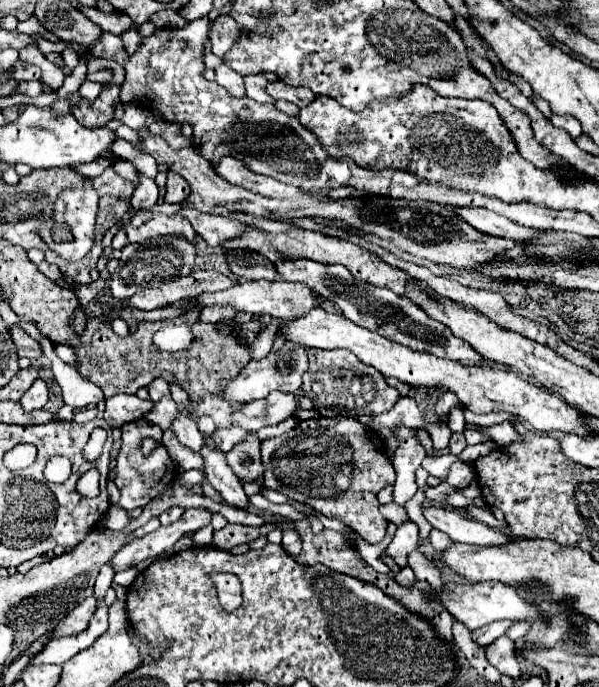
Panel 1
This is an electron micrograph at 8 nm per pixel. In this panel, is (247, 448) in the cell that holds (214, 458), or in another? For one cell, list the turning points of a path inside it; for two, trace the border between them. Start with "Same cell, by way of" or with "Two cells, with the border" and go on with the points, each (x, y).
Two cells, with the border (225, 454), (225, 458), (228, 462), (228, 465), (231, 467), (231, 470), (238, 476), (239, 482), (242, 482), (243, 484)

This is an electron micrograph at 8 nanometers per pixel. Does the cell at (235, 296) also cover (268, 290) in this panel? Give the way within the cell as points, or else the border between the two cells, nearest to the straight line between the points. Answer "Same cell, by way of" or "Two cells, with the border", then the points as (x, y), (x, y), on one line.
Same cell, by way of (251, 296)

